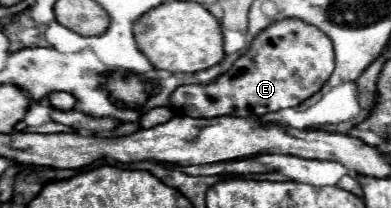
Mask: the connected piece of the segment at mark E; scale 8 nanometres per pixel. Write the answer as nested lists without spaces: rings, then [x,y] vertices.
[[[280,20],[260,32],[250,50],[242,54],[236,64],[216,82],[200,86],[180,86],[170,96],[170,108],[176,114],[192,118],[216,116],[264,116],[282,108],[296,108],[306,98],[320,92],[334,70],[332,42],[316,26],[302,20]]]

